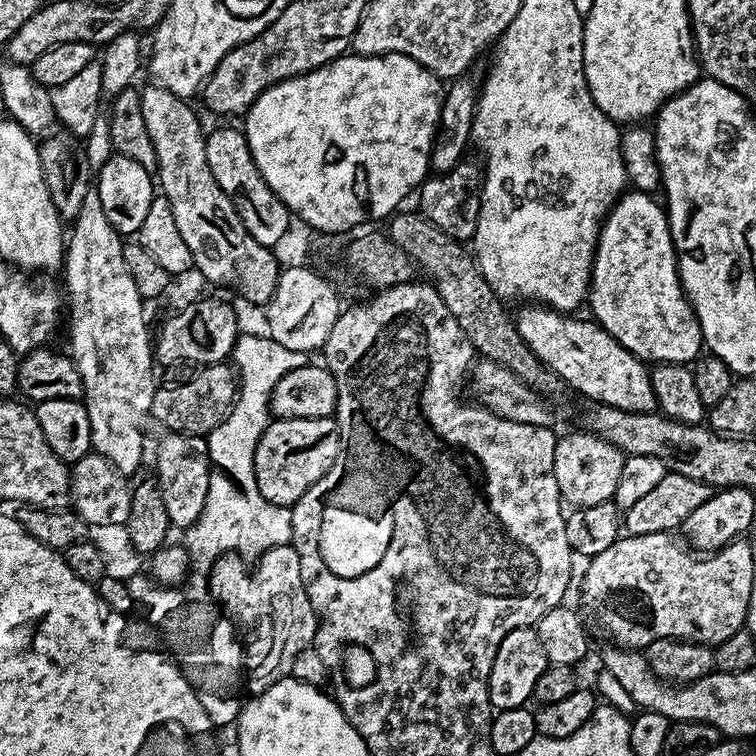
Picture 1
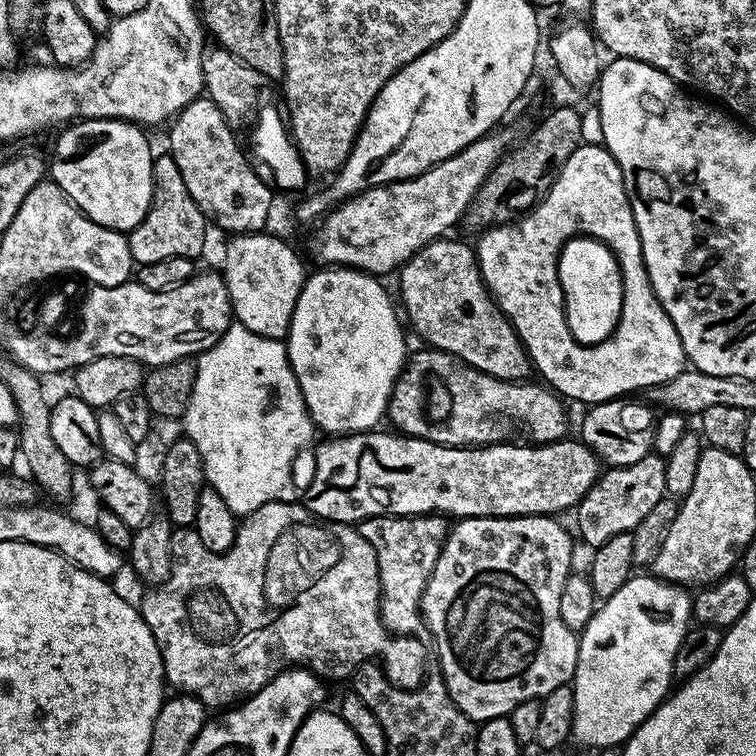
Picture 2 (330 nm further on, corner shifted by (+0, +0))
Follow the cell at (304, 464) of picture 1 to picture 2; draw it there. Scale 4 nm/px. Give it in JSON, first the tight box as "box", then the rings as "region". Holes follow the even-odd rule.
{"box":[302,431,602,526],"region":[[[380,431],[354,432],[325,439],[328,441],[316,452],[312,481],[302,492],[302,503],[309,512],[320,520],[353,526],[371,516],[546,516],[561,514],[567,508],[568,511],[575,509],[588,493],[589,481],[595,482],[602,475],[600,457],[589,455],[584,441],[579,438],[554,440],[550,444],[501,442],[470,448],[447,448],[444,444],[419,440],[416,436]]]}

